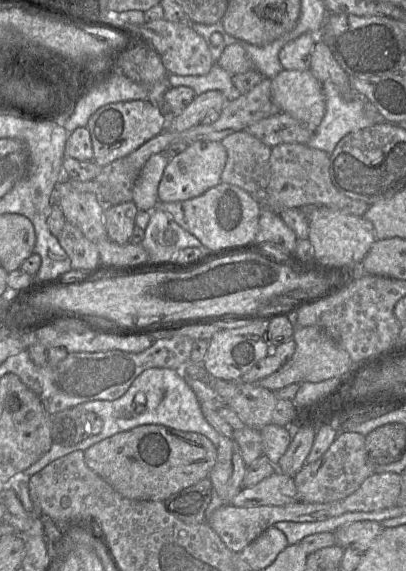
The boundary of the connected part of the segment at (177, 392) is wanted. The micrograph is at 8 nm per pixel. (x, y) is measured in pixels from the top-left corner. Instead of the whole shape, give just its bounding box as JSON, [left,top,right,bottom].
[23,368,219,477]

